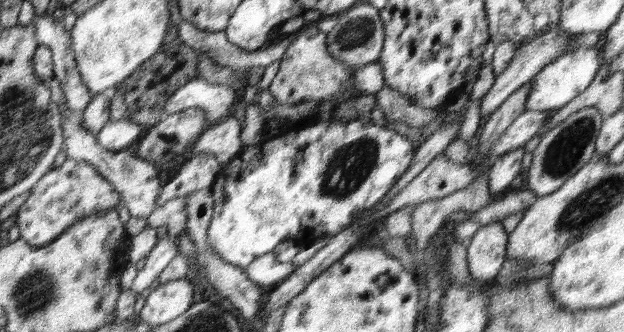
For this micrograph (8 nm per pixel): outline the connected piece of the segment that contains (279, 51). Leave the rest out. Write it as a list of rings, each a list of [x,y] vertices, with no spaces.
[[[189,22],[177,26],[179,39],[196,53],[206,53],[219,67],[229,67],[241,73],[247,73],[253,67],[265,67],[273,61],[280,61],[283,53],[295,41],[293,37],[277,40],[270,47],[263,47],[255,52],[245,52],[241,47],[229,43],[226,31],[201,30]]]

